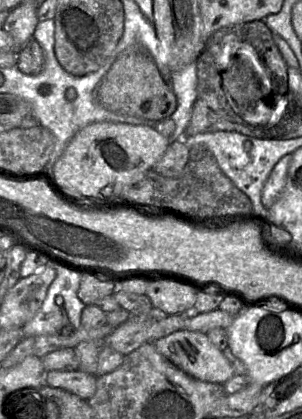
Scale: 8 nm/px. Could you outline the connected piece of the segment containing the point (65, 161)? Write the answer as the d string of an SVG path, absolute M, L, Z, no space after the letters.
M96 122L89 124L82 129L80 129L67 143L63 153L60 157L55 161L53 166L52 176L55 181L68 193L73 195L84 195L84 196L94 196L94 197L121 197L121 193L125 187L130 186L131 184L137 182L141 177L149 170L152 170L155 164L161 159L161 157L166 152L169 146L169 138L163 136L159 133L154 126L148 125L133 125L127 123L116 123L116 122Z

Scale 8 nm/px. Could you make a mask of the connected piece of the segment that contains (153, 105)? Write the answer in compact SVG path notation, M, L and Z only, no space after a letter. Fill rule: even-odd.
M138 49L128 50L113 61L107 73L93 90L93 98L102 107L111 112L144 118L152 122L159 122L170 118L177 109L177 97L169 81L163 78L156 63L150 58L149 54Z

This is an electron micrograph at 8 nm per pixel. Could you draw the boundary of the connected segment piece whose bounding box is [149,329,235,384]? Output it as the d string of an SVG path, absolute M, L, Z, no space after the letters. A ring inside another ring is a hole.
M178 330L149 342L153 342L157 351L172 364L200 381L224 384L235 375L231 363L223 352L211 343L206 334L201 332Z

